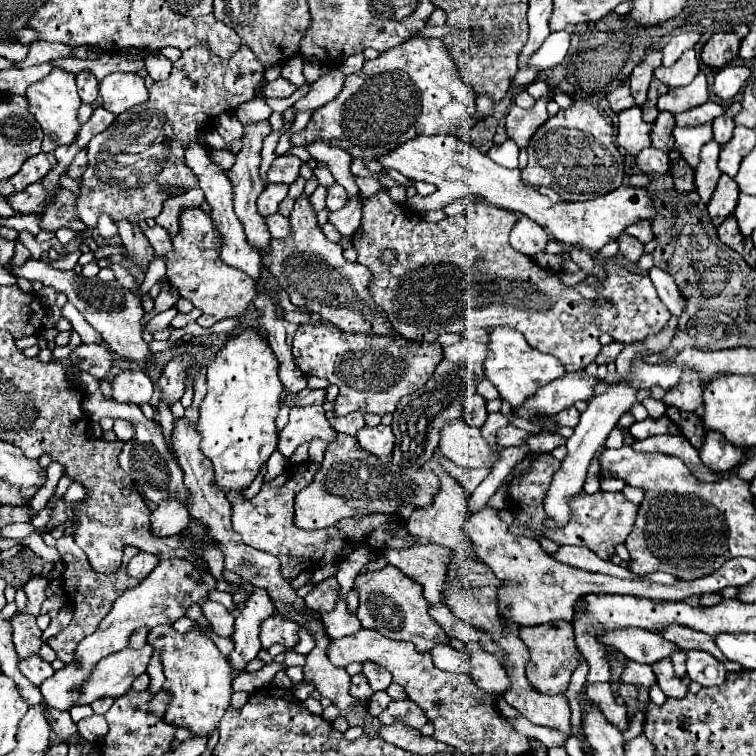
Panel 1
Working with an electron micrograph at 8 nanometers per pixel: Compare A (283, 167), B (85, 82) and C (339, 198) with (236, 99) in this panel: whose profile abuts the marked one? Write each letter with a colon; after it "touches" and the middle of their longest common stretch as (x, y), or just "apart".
A: apart
B: apart
C: apart

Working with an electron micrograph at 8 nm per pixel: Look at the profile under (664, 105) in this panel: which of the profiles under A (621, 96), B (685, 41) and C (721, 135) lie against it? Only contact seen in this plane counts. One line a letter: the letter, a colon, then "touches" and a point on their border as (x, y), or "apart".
A: apart
B: apart
C: apart

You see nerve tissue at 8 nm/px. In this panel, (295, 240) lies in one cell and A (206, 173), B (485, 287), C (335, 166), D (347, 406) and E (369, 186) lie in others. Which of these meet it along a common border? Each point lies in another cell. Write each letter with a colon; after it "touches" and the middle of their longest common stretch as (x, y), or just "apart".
A: touches (260, 259)
B: touches (376, 301)
C: apart
D: touches (362, 332)
E: apart

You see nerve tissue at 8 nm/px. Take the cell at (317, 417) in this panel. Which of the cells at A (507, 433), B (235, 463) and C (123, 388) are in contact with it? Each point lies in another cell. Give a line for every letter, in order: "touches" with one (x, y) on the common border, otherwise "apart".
A: apart
B: touches (277, 441)
C: apart

